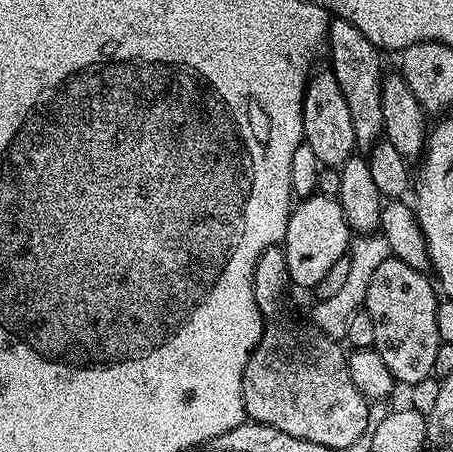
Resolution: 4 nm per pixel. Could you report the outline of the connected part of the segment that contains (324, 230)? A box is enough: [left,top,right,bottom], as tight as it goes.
[282,193,350,289]

